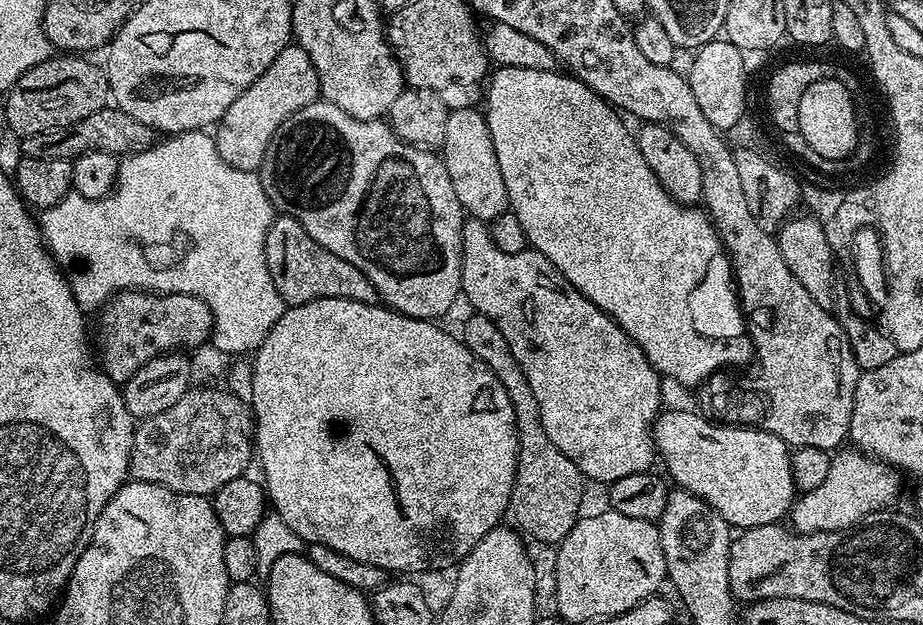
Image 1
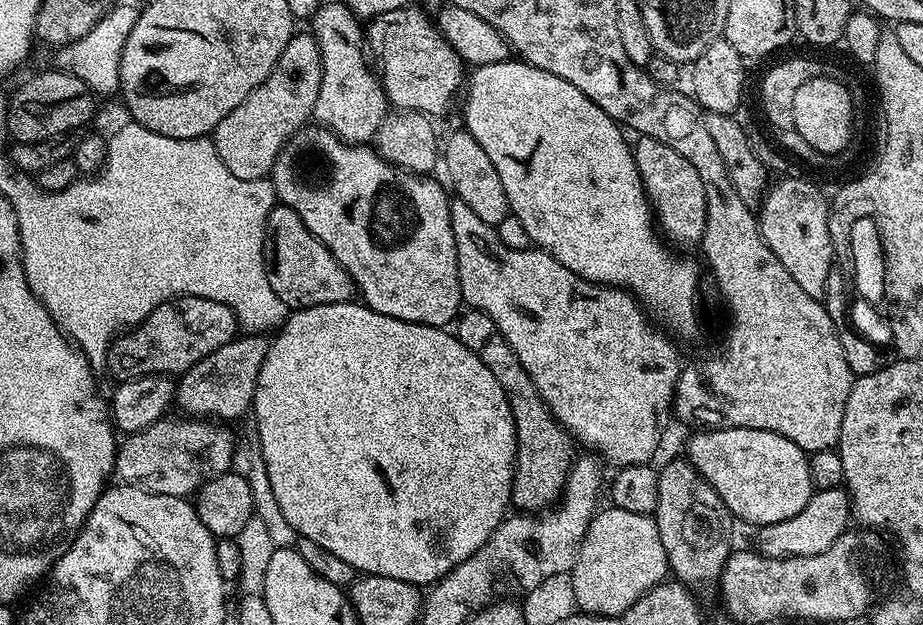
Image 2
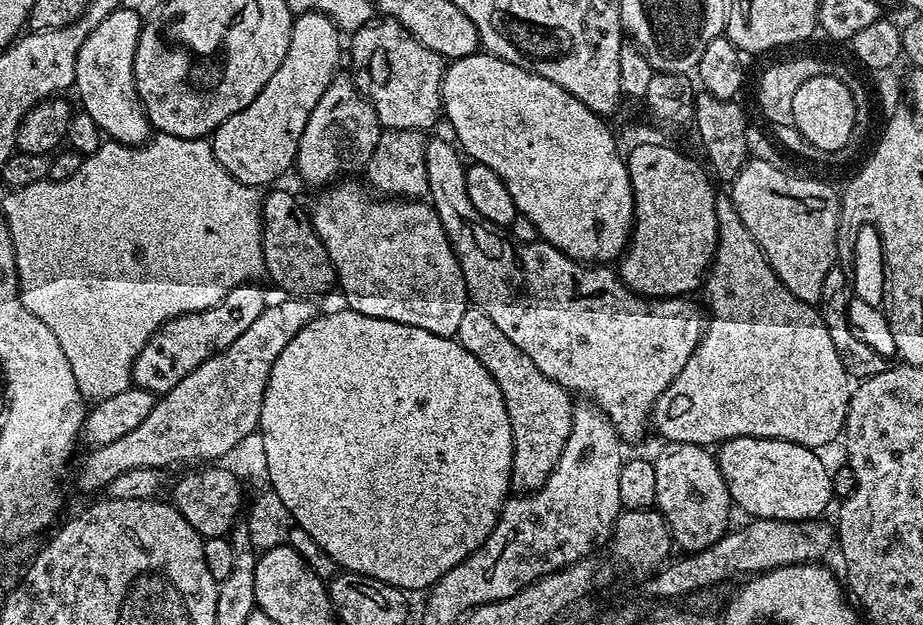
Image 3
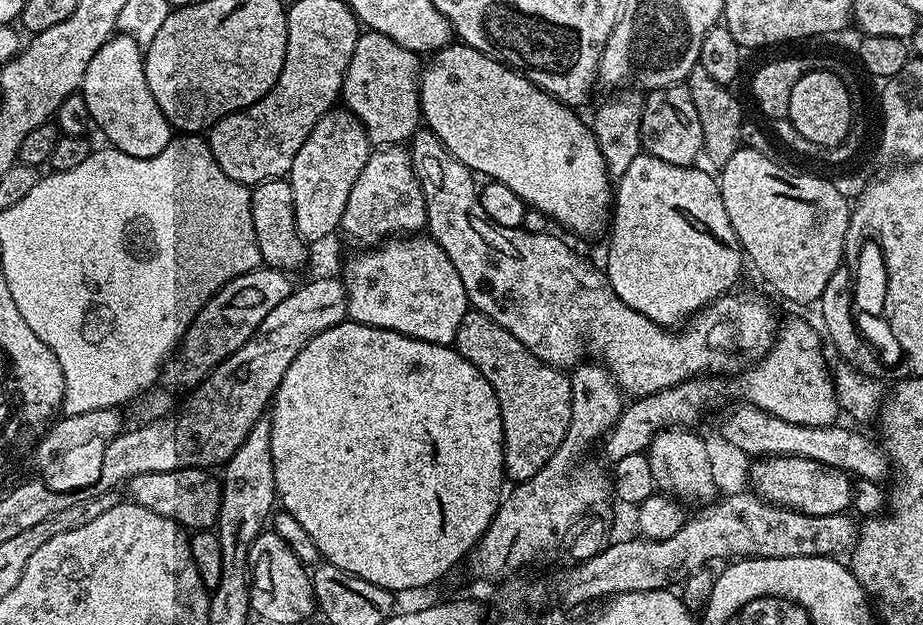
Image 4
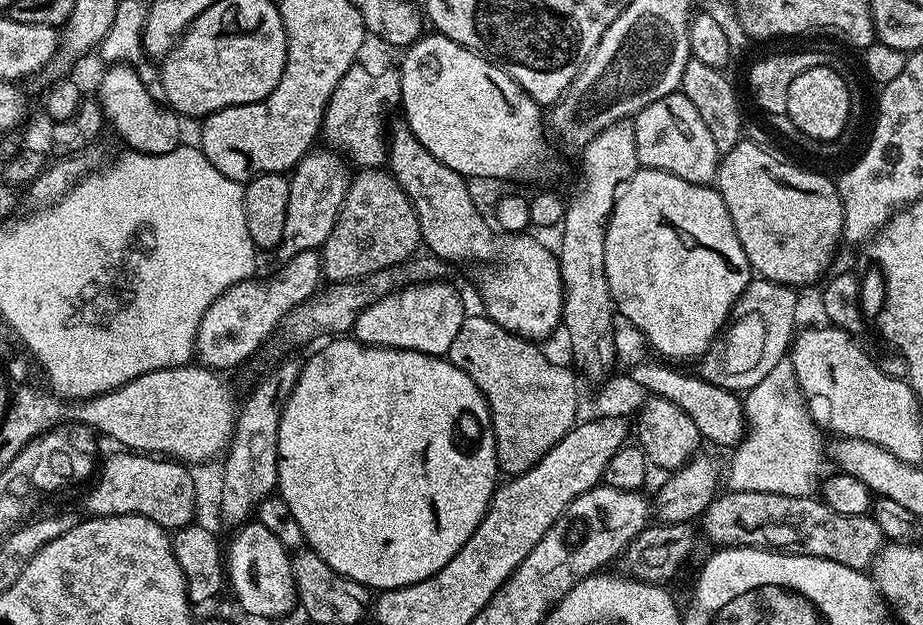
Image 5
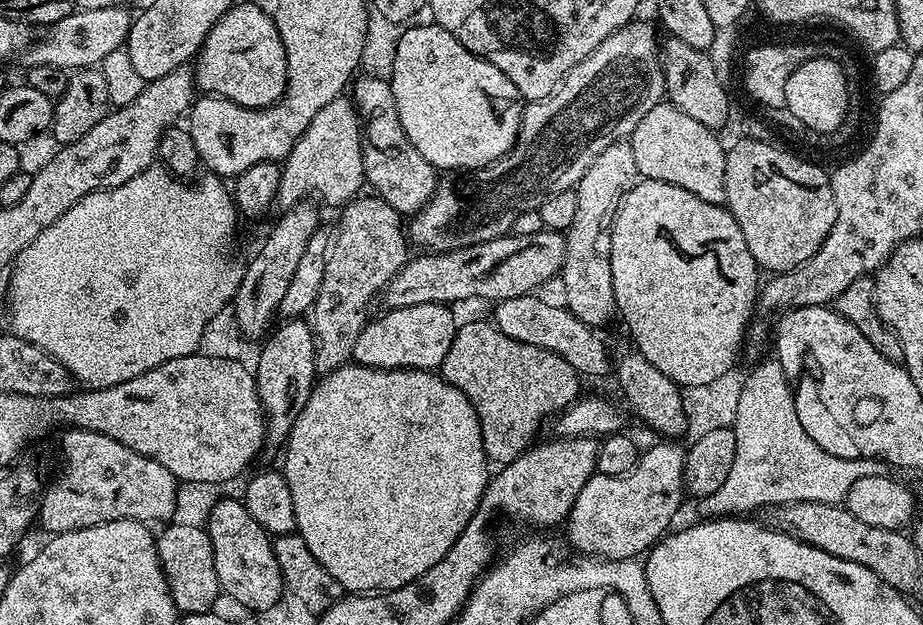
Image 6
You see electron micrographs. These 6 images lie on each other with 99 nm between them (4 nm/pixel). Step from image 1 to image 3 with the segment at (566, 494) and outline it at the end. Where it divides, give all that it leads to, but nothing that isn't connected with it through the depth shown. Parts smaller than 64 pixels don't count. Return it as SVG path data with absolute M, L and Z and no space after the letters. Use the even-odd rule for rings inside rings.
M470 306L466 314L462 314L462 323L454 339L490 370L494 382L498 382L498 390L502 390L512 431L512 488L520 494L537 492L546 478L550 478L554 466L558 466L566 438L570 438L573 397L568 389L546 378L546 374L542 374L542 370L538 370L538 366L534 366L534 362L530 362L494 322L490 322L490 318L486 318L481 308Z

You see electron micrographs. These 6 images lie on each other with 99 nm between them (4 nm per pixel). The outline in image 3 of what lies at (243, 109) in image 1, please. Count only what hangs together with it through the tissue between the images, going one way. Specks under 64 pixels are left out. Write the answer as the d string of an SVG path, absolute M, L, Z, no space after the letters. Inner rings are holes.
M306 12L297 15L290 30L290 46L282 66L274 70L270 82L238 114L230 114L226 122L217 126L210 137L214 158L238 180L238 182L272 186L287 168L296 163L298 146L318 98L326 94L326 86L338 75L340 64L340 38L342 32L335 21L325 13Z

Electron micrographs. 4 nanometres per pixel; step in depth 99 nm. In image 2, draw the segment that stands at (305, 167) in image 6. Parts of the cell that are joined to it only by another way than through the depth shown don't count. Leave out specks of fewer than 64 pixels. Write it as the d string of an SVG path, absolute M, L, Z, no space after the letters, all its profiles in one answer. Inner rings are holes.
M409 6L398 10L386 10L386 14L371 17L366 24L366 48L371 63L379 79L389 105L405 112L423 112L426 116L439 118L452 104L456 91L461 91L466 80L466 65L460 55L453 50L450 42L441 34L431 15L427 16L420 8Z

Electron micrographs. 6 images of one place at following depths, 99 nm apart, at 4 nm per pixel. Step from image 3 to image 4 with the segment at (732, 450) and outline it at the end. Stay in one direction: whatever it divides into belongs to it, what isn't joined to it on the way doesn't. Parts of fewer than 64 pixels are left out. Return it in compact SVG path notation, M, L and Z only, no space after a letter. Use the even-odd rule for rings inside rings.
M770 456L751 465L750 484L756 495L771 504L806 514L847 513L852 508L853 481L847 472L801 456Z

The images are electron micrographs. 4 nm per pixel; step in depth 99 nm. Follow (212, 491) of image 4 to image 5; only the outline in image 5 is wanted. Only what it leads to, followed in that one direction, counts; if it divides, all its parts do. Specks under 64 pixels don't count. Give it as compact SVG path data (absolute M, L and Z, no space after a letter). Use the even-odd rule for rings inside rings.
M116 450L113 456L103 457L95 477L96 485L88 492L84 508L89 517L93 516L141 516L158 522L166 530L185 528L193 523L196 512L196 480L185 465L171 458L157 458L152 454L133 454L128 450Z

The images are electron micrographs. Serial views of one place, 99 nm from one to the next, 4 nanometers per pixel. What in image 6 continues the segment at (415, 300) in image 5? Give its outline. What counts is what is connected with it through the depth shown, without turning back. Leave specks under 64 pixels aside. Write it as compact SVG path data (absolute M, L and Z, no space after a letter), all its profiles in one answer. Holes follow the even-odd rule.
M423 304L422 306L406 306L405 308L389 308L381 311L381 316L369 319L364 325L362 334L358 334L358 342L354 342L352 360L364 364L368 368L423 368L439 369L446 358L446 350L450 350L450 342L454 342L454 334L458 327L458 319L451 307L446 304Z

